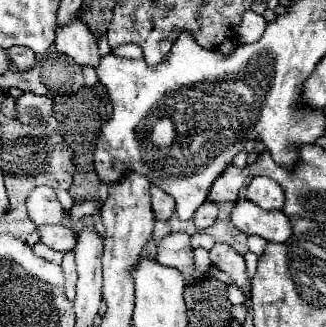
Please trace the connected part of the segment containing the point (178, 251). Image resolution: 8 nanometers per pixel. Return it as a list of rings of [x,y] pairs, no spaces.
[[[185,232],[169,234],[159,242],[157,262],[163,266],[173,266],[177,270],[183,270],[187,278],[191,278],[193,272],[193,250],[189,246],[189,236]]]

